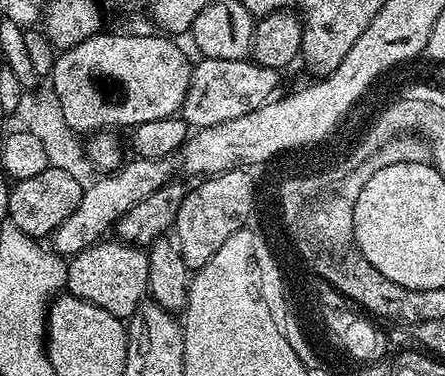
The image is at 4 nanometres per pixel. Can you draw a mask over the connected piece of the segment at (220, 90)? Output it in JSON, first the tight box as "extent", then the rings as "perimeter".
{"extent":[181,57,280,130],"perimeter":[[[200,57],[198,61],[192,65],[189,92],[185,92],[181,111],[188,127],[200,130],[213,124],[225,124],[225,120],[237,120],[237,116],[245,116],[276,97],[280,71],[265,68],[247,58],[217,60]]]}

